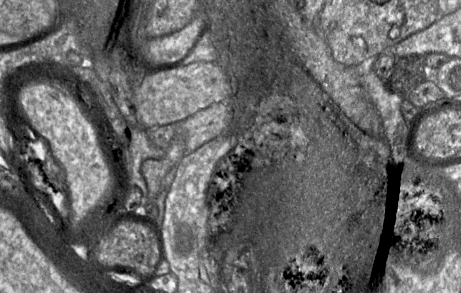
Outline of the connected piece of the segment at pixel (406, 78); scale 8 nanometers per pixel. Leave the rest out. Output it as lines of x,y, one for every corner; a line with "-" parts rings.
408,56
396,60
389,78
384,81
388,89
406,98
416,86
431,77
424,56

